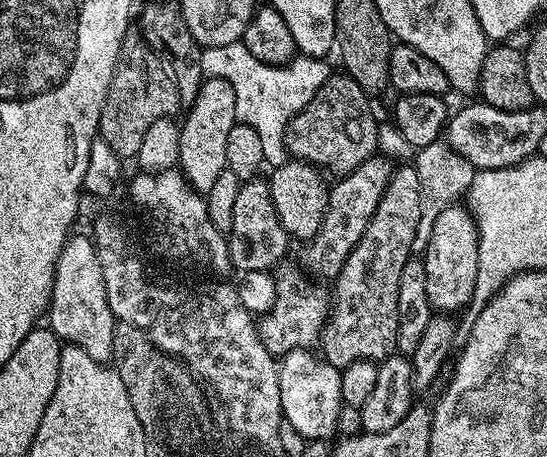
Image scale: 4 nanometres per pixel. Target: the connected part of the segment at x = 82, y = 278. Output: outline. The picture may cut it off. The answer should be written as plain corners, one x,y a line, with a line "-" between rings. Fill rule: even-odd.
88,234
76,235
65,240
57,258
47,308
47,326
66,344
83,349
90,357
95,357
95,361
108,364
112,360
112,341
118,320
107,301
97,246

